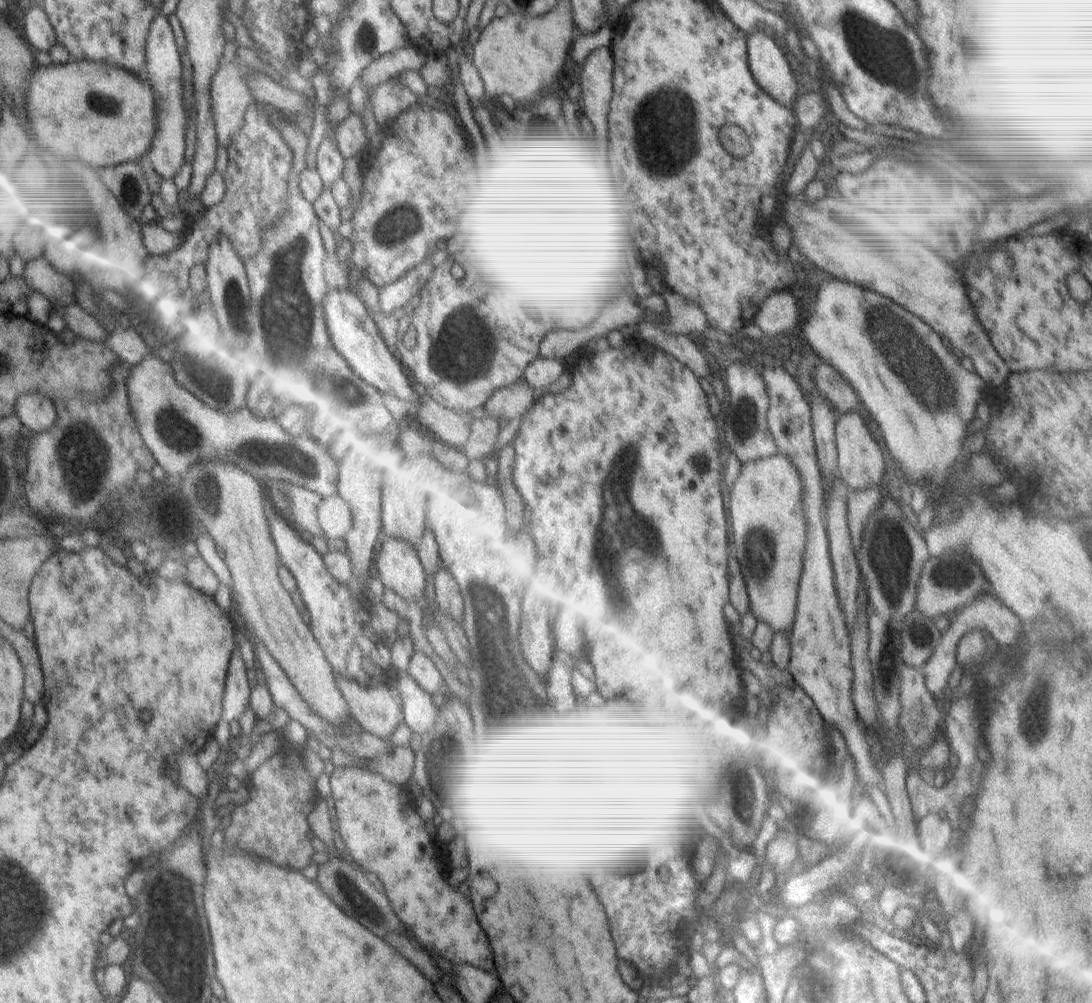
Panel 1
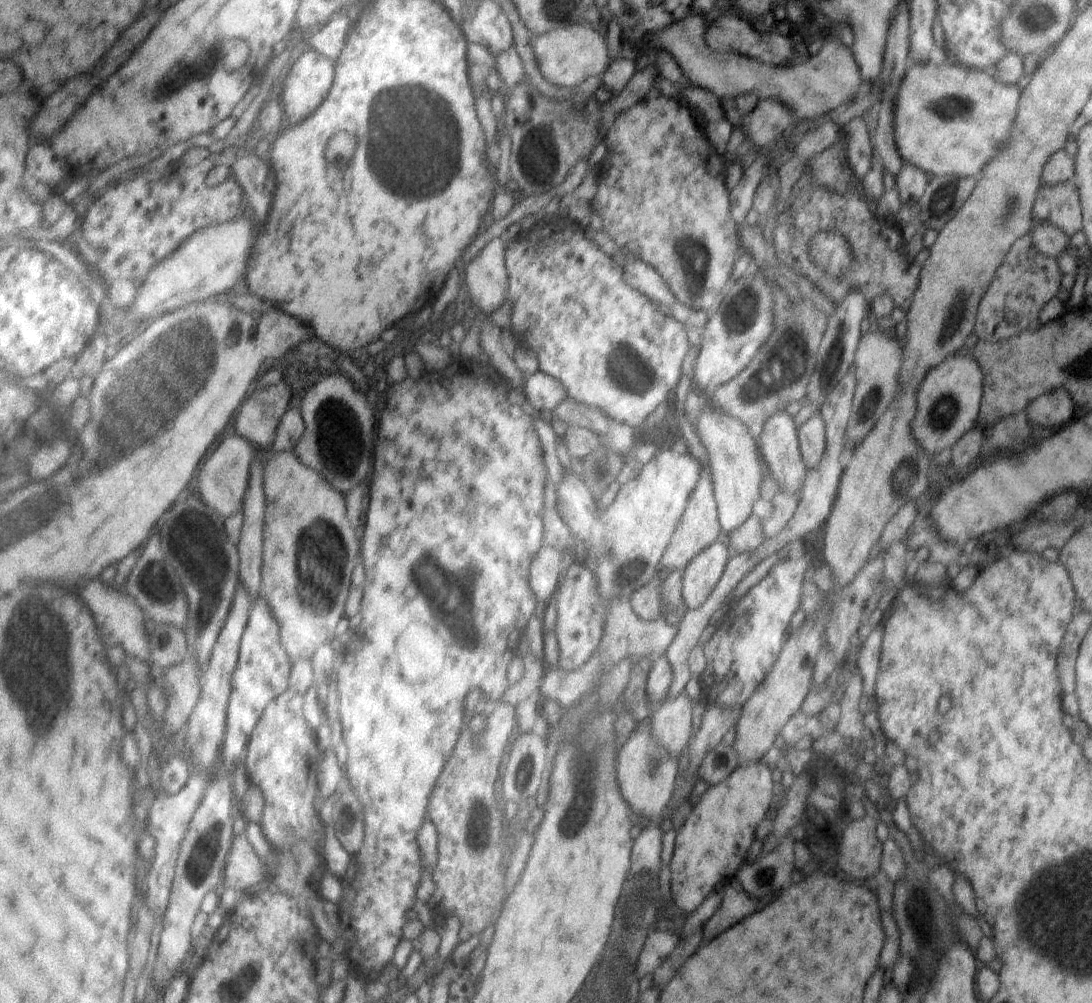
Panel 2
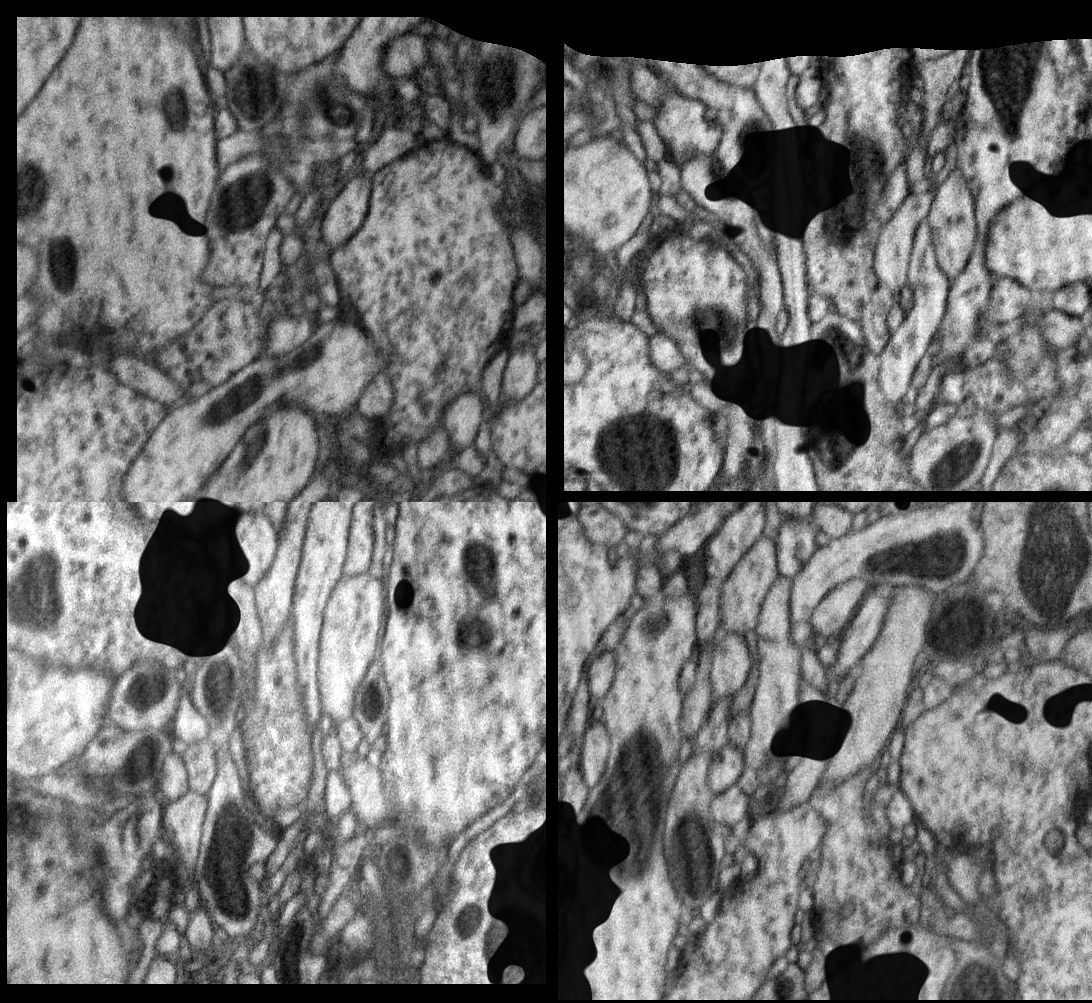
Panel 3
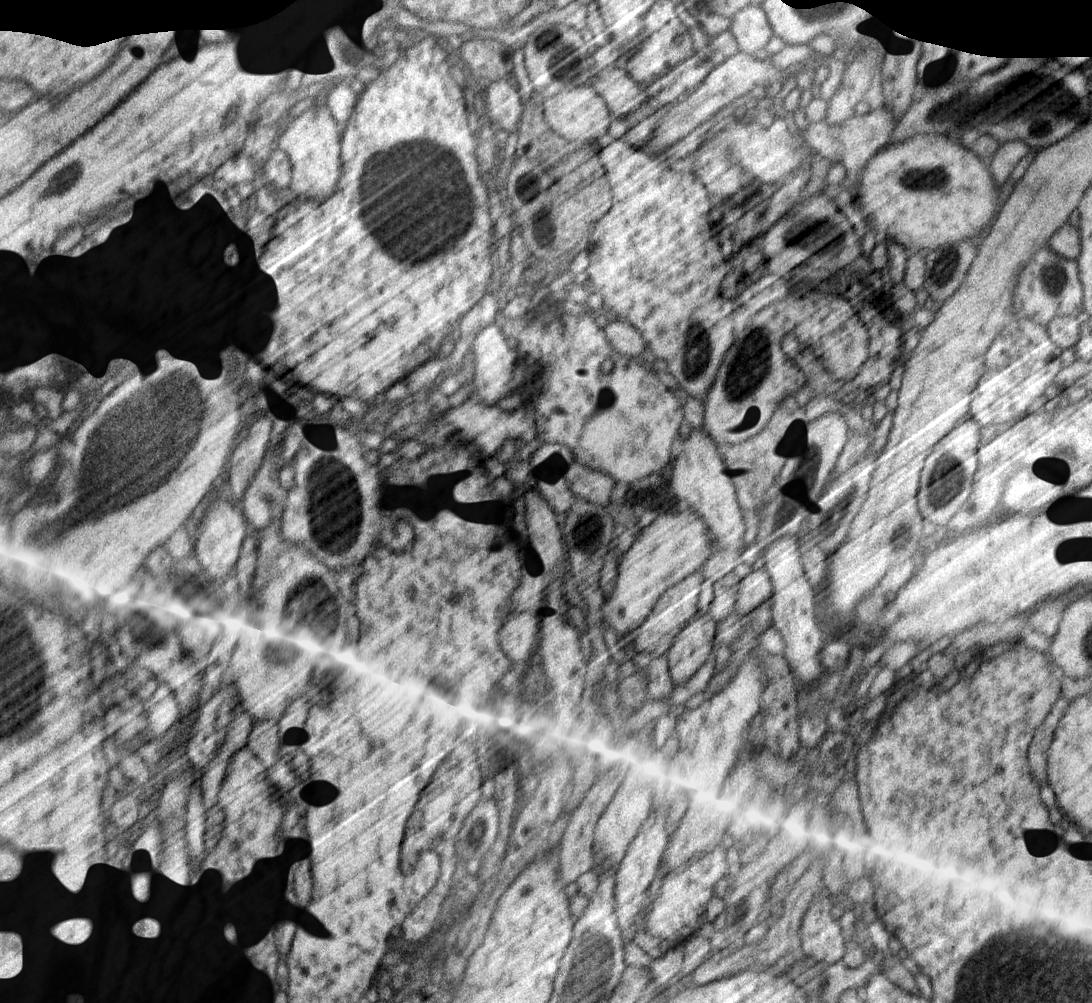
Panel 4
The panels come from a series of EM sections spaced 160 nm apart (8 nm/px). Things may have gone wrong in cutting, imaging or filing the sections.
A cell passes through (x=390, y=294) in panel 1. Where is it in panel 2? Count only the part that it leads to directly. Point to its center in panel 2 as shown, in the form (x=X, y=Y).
(x=637, y=275)

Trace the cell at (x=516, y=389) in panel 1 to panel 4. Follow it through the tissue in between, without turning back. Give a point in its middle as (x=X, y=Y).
(x=585, y=483)

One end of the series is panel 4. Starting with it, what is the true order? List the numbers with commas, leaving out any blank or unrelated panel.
4, 2, 1, 3

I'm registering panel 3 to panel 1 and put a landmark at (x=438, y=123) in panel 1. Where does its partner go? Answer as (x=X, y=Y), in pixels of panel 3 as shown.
(x=679, y=244)

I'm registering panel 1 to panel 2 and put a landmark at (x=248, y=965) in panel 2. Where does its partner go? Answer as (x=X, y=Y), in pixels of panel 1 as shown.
(x=853, y=972)

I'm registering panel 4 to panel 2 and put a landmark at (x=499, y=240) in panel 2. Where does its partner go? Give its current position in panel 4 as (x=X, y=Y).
(x=498, y=297)

